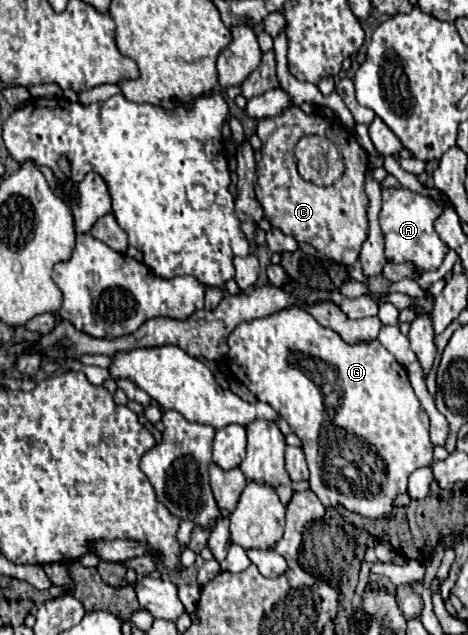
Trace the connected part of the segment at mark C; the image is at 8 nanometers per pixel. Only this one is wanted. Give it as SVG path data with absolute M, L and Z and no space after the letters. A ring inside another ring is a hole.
M298 106L288 108L280 116L262 118L258 122L256 134L262 140L262 160L258 162L258 182L256 182L256 198L264 208L264 218L284 234L296 238L300 244L310 244L324 256L344 266L350 266L358 260L362 242L368 236L368 218L366 206L368 198L364 192L364 180L368 172L368 154L358 144L354 132L348 132L334 124L324 114L304 114ZM302 136L326 136L332 138L340 148L346 170L340 180L332 186L316 186L306 182L298 170L294 160L294 146Z

